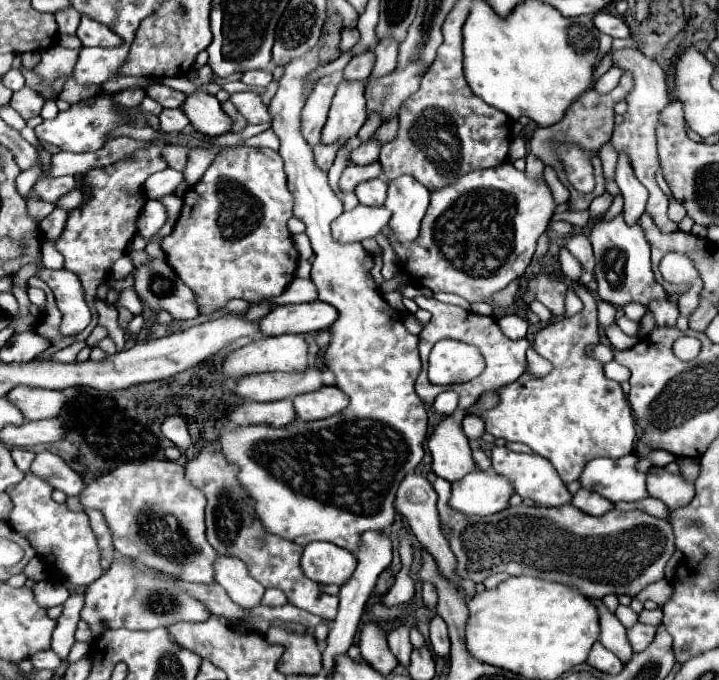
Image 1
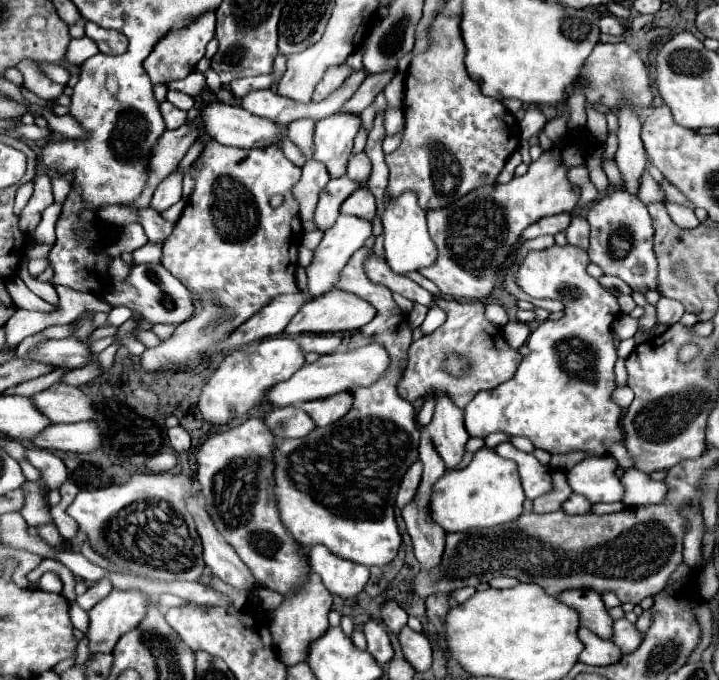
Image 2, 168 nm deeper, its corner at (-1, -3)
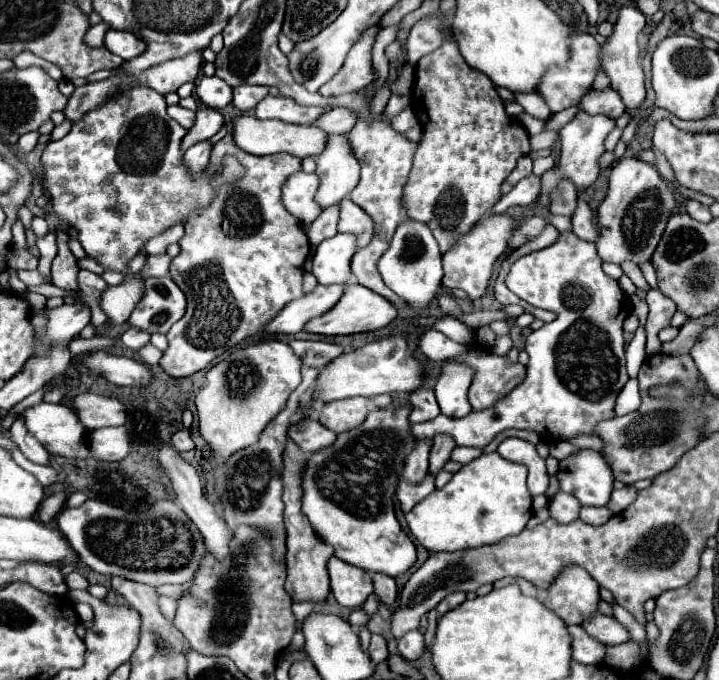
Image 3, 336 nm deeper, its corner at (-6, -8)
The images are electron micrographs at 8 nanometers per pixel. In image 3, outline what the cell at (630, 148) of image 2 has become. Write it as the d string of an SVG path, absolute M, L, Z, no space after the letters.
M623 6L619 10L619 18L615 22L613 34L607 38L607 42L601 46L601 68L611 80L611 88L617 90L627 106L627 112L635 116L641 102L645 100L645 86L643 86L643 70L639 64L639 32L645 26L645 16L635 6Z

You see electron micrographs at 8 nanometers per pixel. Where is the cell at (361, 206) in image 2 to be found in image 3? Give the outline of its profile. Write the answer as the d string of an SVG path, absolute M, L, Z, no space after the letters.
M345 198L341 202L339 232L351 232L357 236L357 248L365 248L373 238L373 220L355 202Z

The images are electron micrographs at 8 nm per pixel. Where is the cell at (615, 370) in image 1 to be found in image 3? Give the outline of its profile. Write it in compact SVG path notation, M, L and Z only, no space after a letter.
M639 326L635 330L635 336L631 340L631 344L625 350L625 358L627 358L627 372L631 378L637 378L637 372L641 368L641 364L647 360L645 356L645 329Z

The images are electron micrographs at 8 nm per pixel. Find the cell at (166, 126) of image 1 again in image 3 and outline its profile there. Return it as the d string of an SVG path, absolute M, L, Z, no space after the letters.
M167 106L167 114L177 120L183 128L191 128L195 122L195 112L193 110L185 110L181 106Z

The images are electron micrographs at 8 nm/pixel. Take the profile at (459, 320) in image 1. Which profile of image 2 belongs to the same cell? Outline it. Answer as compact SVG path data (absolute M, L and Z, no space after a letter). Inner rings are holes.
M438 299L434 305L440 307L448 317L434 333L424 335L422 339L418 339L410 345L408 367L406 367L402 381L398 383L398 393L406 401L414 403L418 399L424 399L424 397L440 391L440 393L448 395L456 407L464 409L478 391L494 389L500 383L512 379L518 369L518 363L522 361L522 355L518 349L514 349L506 343L506 339L502 337L502 329L484 317L484 305L454 303L454 301L442 301L442 299ZM452 351L462 353L470 361L470 371L462 379L456 379L442 371L442 359Z

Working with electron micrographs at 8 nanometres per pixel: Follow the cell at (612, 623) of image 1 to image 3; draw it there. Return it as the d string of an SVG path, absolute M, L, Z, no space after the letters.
M565 568L545 592L543 606L553 610L567 624L581 624L597 612L599 586L583 568Z

